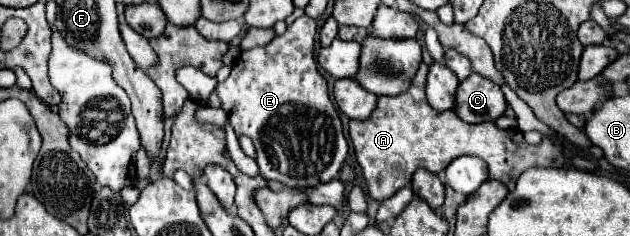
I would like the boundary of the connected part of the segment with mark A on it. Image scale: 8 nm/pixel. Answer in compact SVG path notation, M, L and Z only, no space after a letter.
M420 63L420 69L408 91L396 97L378 97L374 113L364 119L349 122L349 135L354 145L358 165L362 167L368 193L376 201L384 201L398 189L408 187L416 169L440 173L460 155L476 155L490 167L490 179L502 181L508 191L514 191L516 179L530 167L564 167L566 157L562 145L544 137L538 145L524 141L518 129L500 129L496 123L470 125L462 121L454 111L436 111L430 107L424 95L428 65Z

